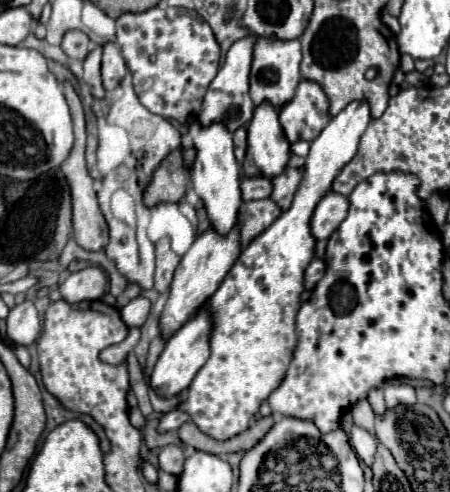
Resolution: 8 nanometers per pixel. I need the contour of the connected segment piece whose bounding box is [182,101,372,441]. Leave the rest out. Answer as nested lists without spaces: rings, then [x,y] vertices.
[[[354,101],[336,117],[330,119],[326,129],[310,145],[310,153],[304,165],[304,175],[292,199],[290,209],[282,211],[280,217],[266,231],[262,231],[256,239],[252,239],[252,243],[246,249],[242,249],[240,257],[236,259],[236,263],[232,265],[224,281],[220,283],[218,291],[210,297],[206,305],[206,311],[210,313],[210,319],[212,319],[210,359],[196,373],[194,381],[188,387],[186,401],[182,403],[184,413],[188,413],[190,421],[204,435],[216,441],[226,441],[244,433],[252,417],[258,413],[260,403],[266,401],[268,395],[274,389],[278,389],[280,383],[284,381],[294,349],[296,349],[296,315],[300,309],[300,295],[304,291],[304,271],[314,259],[314,251],[316,251],[316,239],[310,231],[310,219],[318,201],[332,189],[332,181],[336,179],[336,175],[356,155],[358,141],[362,133],[366,131],[370,119],[372,117],[370,117],[370,109],[366,101]]]

